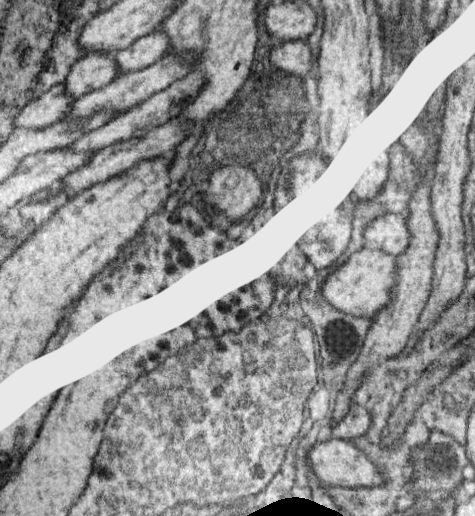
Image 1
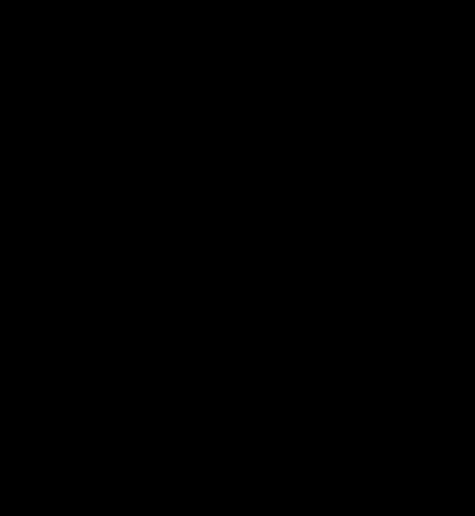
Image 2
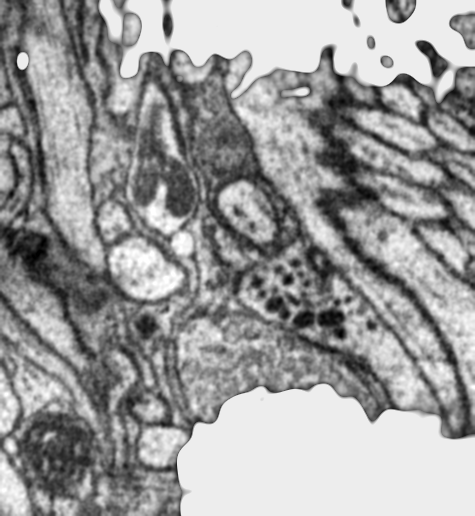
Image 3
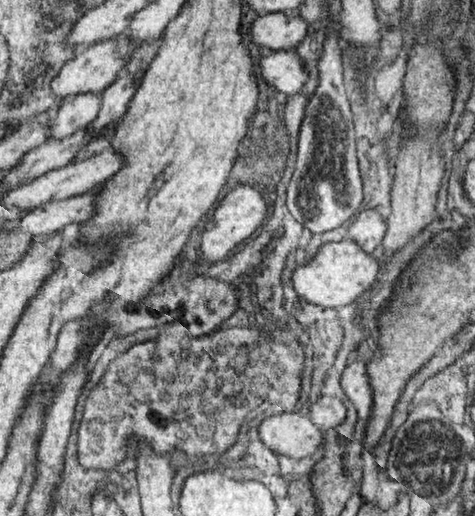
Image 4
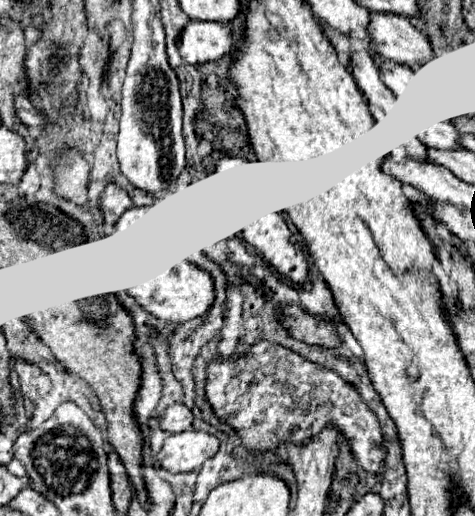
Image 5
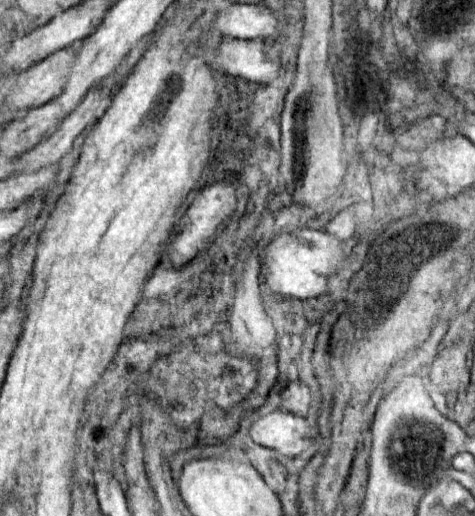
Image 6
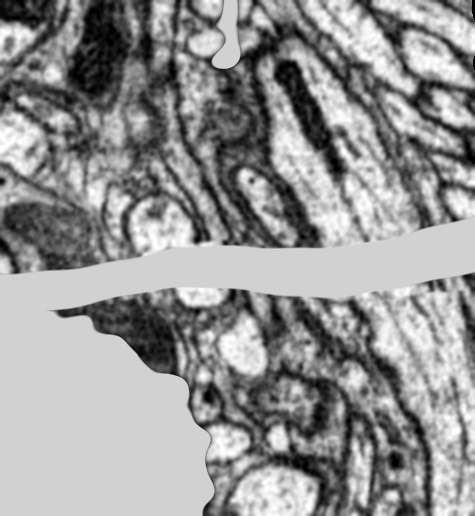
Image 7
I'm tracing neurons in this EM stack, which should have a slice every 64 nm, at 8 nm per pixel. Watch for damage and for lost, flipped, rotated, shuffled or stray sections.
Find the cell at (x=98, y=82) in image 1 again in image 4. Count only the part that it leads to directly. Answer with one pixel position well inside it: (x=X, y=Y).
(x=75, y=114)

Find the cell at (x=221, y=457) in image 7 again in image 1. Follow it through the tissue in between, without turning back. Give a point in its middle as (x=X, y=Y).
(x=338, y=462)

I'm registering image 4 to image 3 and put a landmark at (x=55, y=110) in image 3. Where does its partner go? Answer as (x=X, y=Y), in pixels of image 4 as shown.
(x=431, y=118)

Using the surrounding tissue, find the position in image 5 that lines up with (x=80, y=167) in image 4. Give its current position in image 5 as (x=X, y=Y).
(x=409, y=164)

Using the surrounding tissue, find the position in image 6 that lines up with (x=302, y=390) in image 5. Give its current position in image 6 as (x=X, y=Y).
(x=176, y=382)

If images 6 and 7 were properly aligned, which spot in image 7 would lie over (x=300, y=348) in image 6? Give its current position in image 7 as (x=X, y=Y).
(x=189, y=355)

